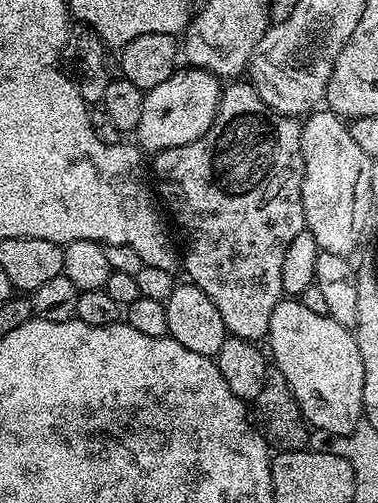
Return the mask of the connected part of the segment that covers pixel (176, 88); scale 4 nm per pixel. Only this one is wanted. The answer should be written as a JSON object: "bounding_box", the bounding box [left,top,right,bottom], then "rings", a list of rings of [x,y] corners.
{"bounding_box":[135,68,223,154],"rings":[[[178,68],[159,87],[148,90],[143,99],[143,115],[135,131],[135,141],[146,154],[162,153],[171,147],[195,143],[211,127],[221,102],[223,85],[206,69]]]}

